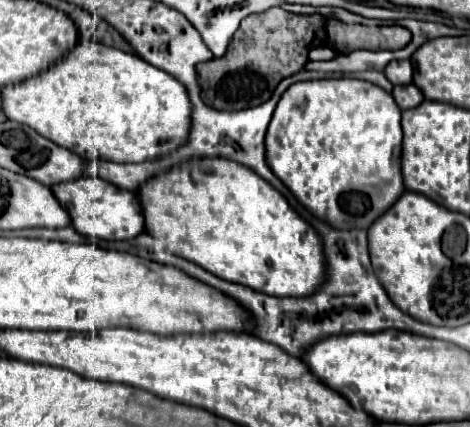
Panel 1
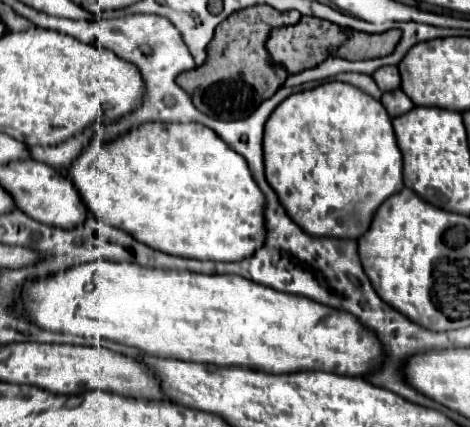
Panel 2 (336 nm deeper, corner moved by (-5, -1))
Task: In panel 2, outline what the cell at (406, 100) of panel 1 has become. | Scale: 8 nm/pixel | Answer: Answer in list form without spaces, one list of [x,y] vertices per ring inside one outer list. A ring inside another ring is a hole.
[[[396,89],[396,91],[388,91],[388,93],[384,93],[380,101],[382,101],[384,107],[388,107],[390,117],[398,117],[400,113],[408,113],[408,111],[414,107],[412,99],[410,99],[402,89]]]

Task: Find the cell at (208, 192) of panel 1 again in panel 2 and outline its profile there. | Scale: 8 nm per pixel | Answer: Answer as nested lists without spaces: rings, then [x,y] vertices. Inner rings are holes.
[[[200,123],[144,125],[144,129],[132,129],[128,137],[120,137],[108,145],[94,139],[72,165],[70,179],[96,219],[104,219],[112,227],[132,233],[136,241],[162,253],[200,261],[234,263],[252,257],[264,247],[268,233],[264,193],[256,185],[246,159],[230,149],[210,127]]]

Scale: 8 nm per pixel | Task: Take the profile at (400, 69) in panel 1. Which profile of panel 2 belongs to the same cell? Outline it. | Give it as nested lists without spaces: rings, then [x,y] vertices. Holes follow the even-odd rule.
[[[392,65],[392,67],[380,67],[372,77],[374,77],[374,81],[378,83],[378,87],[380,87],[382,91],[400,89],[400,83],[402,83],[400,71],[398,71],[396,65]]]

